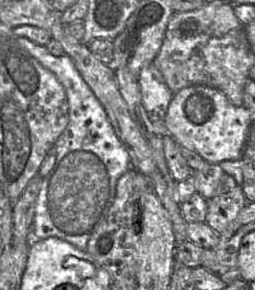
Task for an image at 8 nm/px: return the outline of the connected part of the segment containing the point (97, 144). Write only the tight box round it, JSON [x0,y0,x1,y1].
[16,36,131,251]

